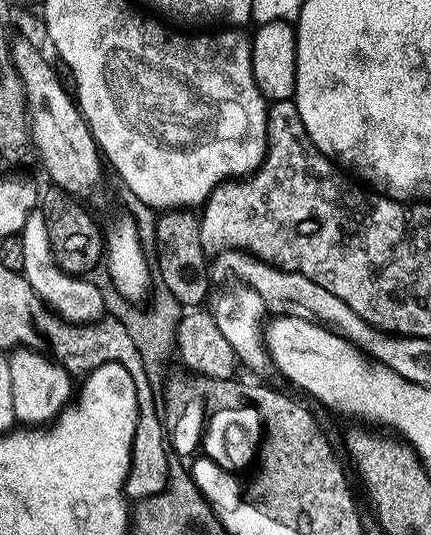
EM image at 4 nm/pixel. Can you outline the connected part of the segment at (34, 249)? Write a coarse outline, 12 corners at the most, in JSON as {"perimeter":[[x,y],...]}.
{"perimeter":[[46,212],[21,236],[27,278],[52,314],[76,324],[100,320],[103,293],[55,262]]}

